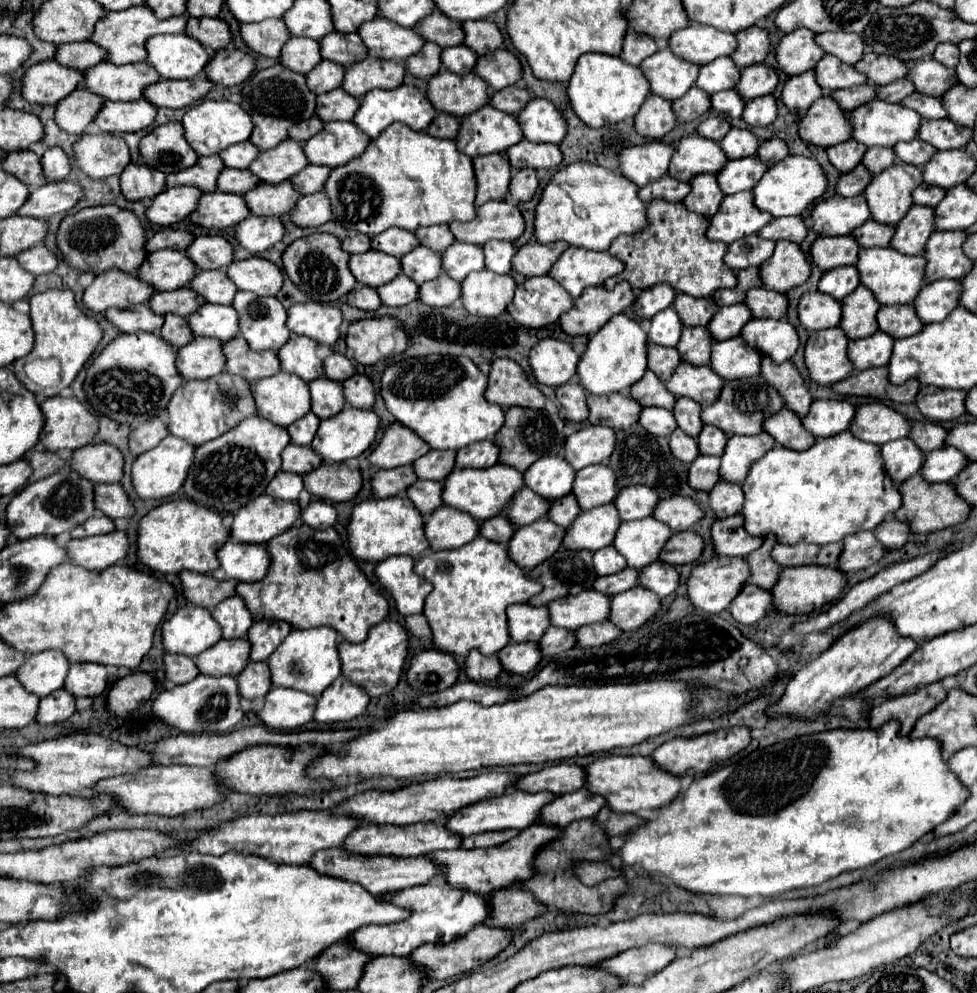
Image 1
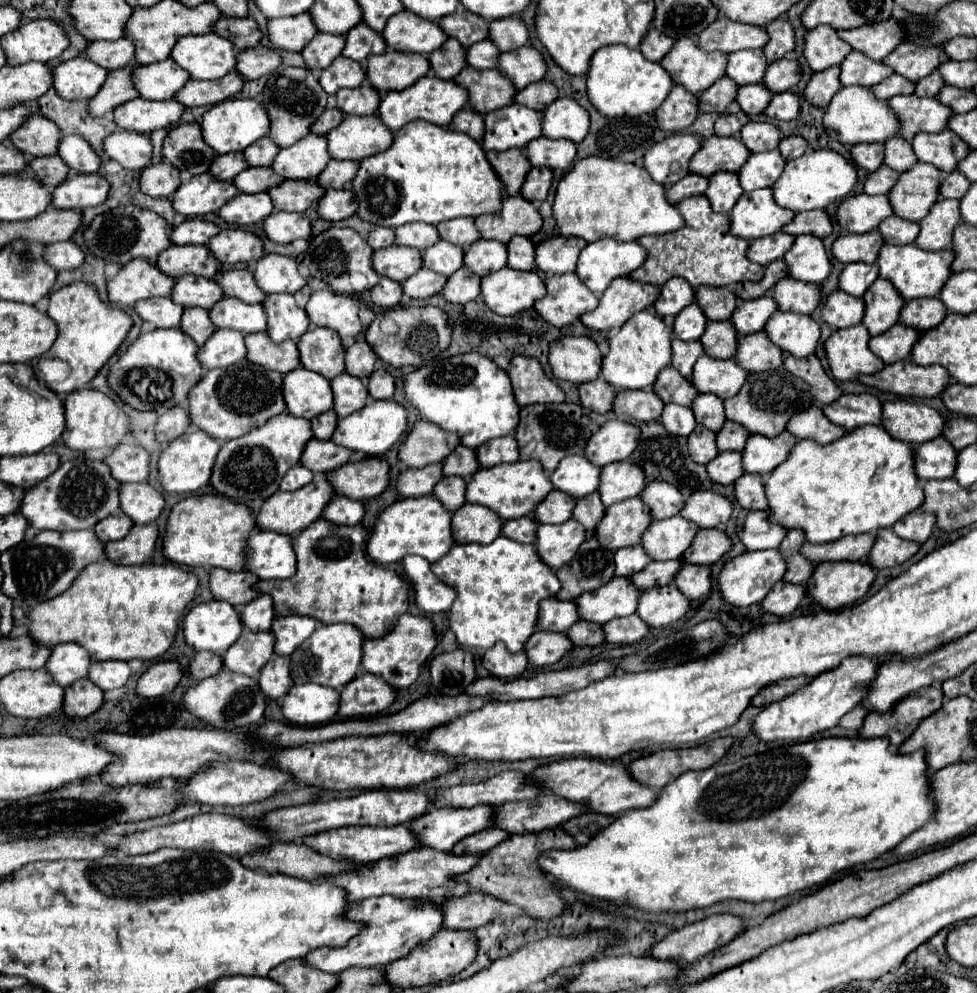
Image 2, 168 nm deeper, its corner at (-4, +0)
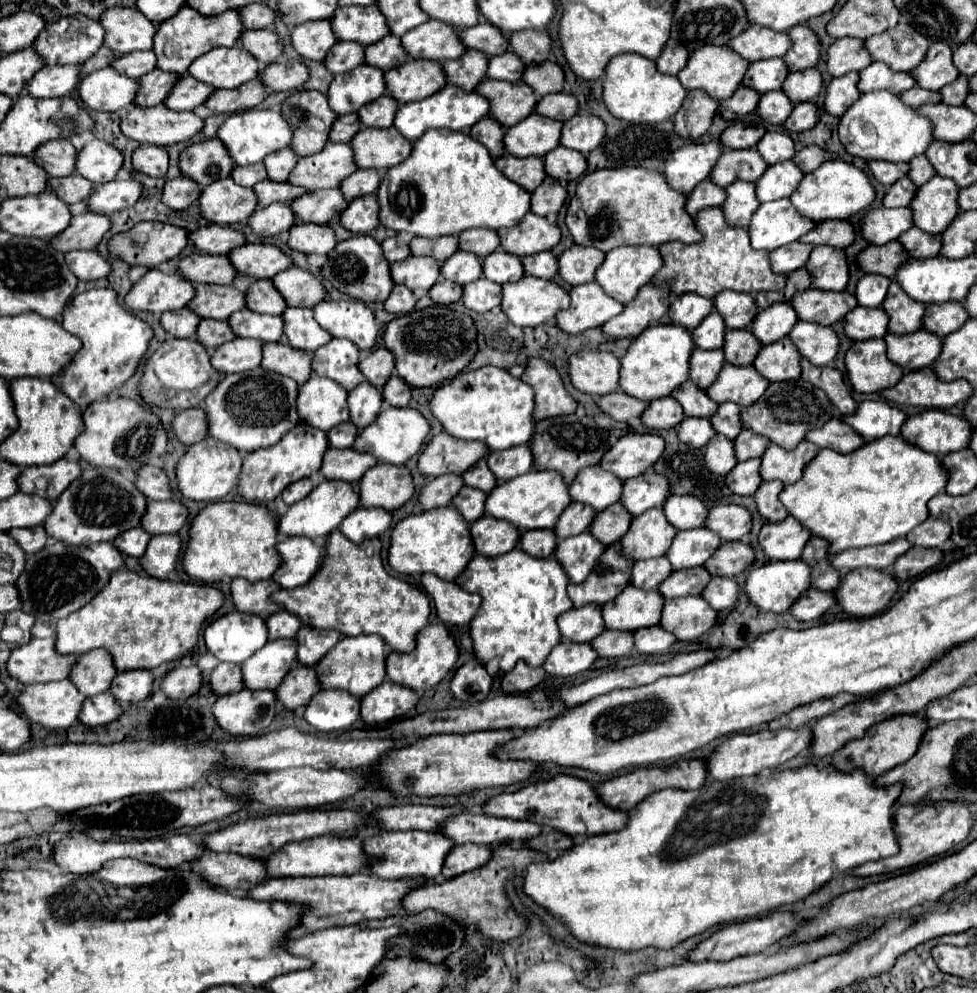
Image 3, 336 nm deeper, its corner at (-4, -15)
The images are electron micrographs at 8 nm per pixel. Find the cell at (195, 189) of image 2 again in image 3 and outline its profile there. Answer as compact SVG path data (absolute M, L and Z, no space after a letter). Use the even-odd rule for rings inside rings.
M227 177L205 187L199 197L199 207L207 221L231 225L247 221L257 207L257 199L253 189L239 187L231 177Z

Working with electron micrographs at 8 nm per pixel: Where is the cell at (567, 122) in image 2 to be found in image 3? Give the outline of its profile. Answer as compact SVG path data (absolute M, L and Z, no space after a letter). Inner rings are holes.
M575 115L563 125L561 145L579 153L591 153L605 135L605 123L595 115Z

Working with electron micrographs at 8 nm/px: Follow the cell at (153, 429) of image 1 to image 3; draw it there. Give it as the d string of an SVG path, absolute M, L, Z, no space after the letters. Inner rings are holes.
M199 407L181 411L173 421L173 431L185 445L193 445L207 437L207 413Z

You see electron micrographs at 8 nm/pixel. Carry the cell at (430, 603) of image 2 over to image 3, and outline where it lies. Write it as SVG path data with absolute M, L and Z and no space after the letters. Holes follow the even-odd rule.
M425 573L421 577L421 583L427 591L427 595L433 599L437 617L447 625L469 625L469 621L475 617L475 611L479 609L479 595L463 591L457 583L439 579L437 575Z

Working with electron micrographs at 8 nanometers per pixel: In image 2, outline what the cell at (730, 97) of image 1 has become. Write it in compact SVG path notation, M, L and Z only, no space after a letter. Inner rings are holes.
M747 84L747 86L741 86L737 90L737 96L735 96L735 102L739 104L739 108L747 116L761 114L765 110L765 106L769 104L769 100L771 100L771 92L763 84Z

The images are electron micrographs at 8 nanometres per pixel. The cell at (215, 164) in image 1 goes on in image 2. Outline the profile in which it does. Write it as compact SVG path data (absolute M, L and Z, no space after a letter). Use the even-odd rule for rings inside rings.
M229 152L227 156L215 156L209 172L211 172L211 176L219 176L219 180L233 180L245 168L247 168L247 164L243 160L243 154Z

